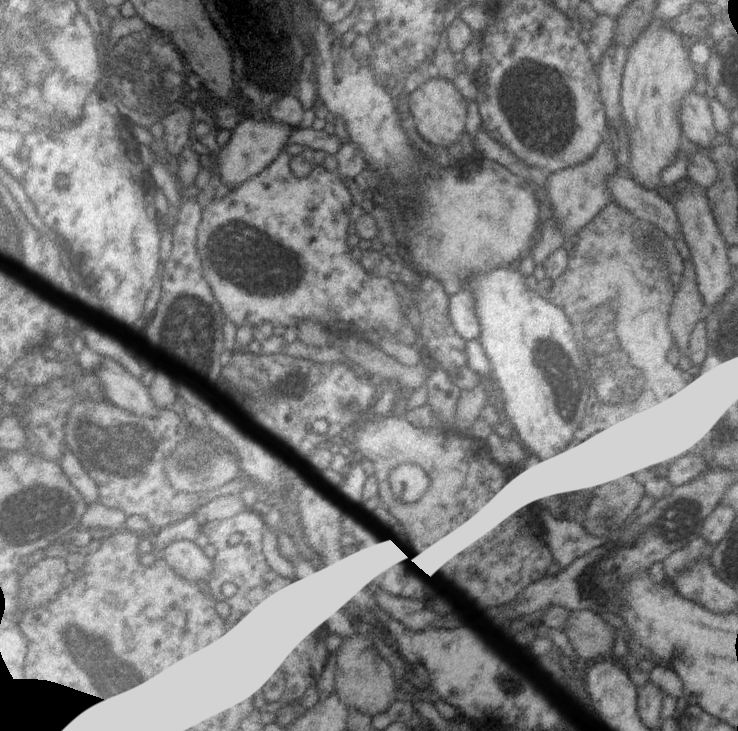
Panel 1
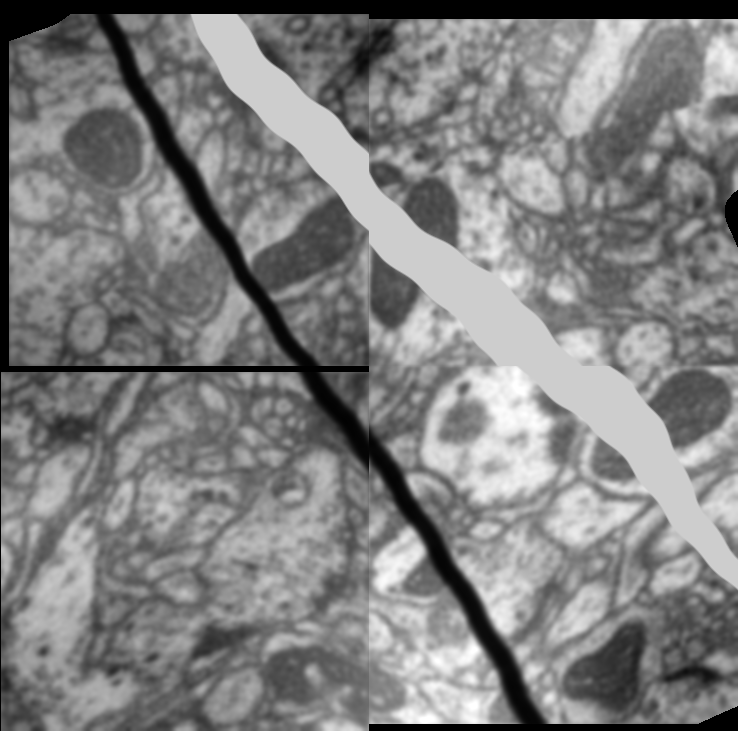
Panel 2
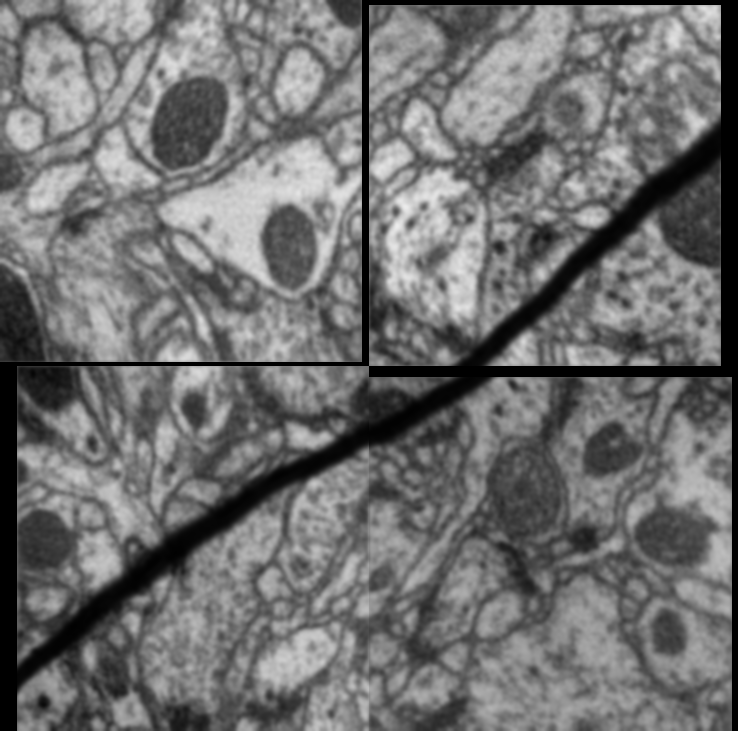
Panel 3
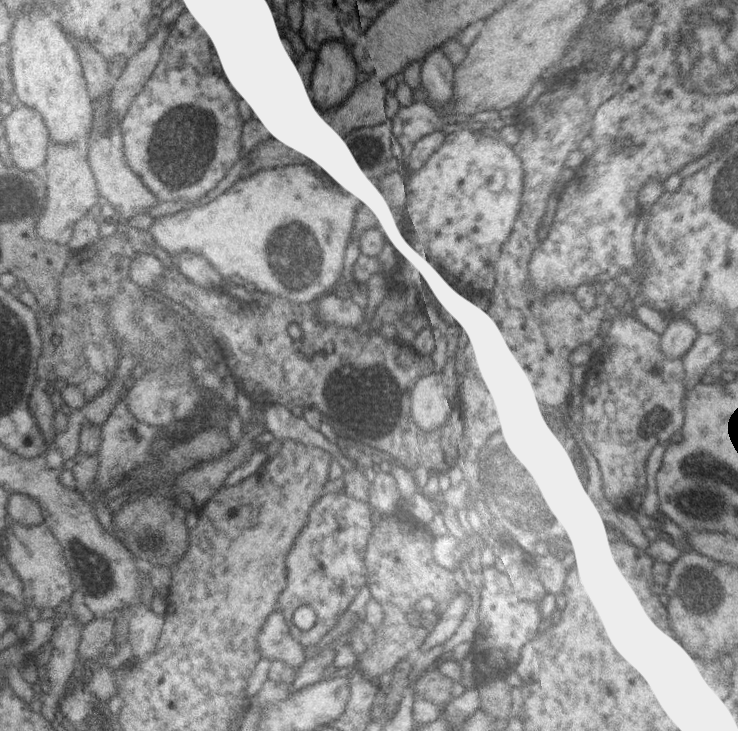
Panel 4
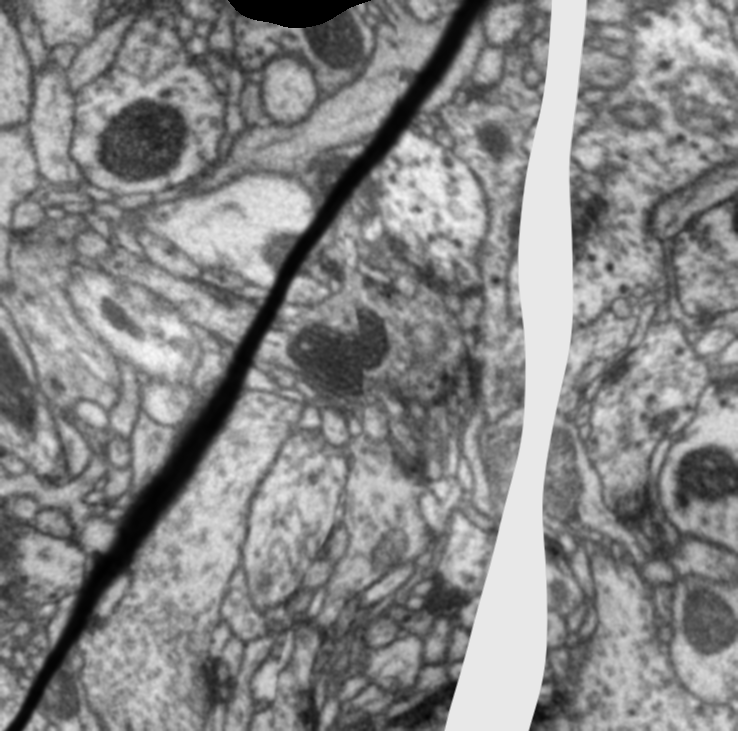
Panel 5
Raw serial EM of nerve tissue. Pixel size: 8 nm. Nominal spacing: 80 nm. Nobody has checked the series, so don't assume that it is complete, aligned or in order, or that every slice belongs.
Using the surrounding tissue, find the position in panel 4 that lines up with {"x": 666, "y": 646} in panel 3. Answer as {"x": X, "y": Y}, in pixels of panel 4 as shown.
{"x": 696, "y": 602}

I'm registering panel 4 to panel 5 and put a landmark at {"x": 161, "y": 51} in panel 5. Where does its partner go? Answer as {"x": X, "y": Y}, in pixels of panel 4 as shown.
{"x": 194, "y": 57}

